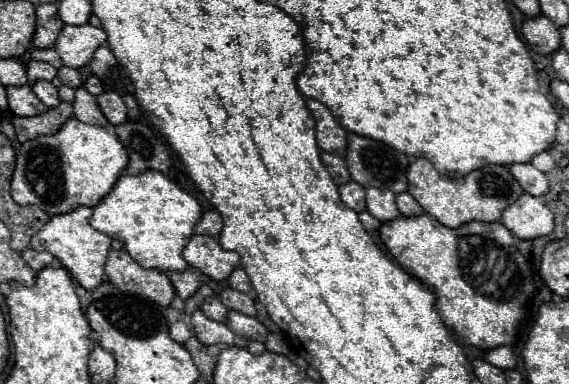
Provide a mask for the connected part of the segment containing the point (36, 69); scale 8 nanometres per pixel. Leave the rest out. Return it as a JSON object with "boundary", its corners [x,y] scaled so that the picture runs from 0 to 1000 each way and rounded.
{"boundary":[[[54,159],[51,174],[47,174],[51,216],[58,216],[58,211],[65,211],[65,206],[83,206],[83,211],[90,211],[97,195],[100,195],[100,180],[90,174],[86,164],[76,164],[76,159]]]}

